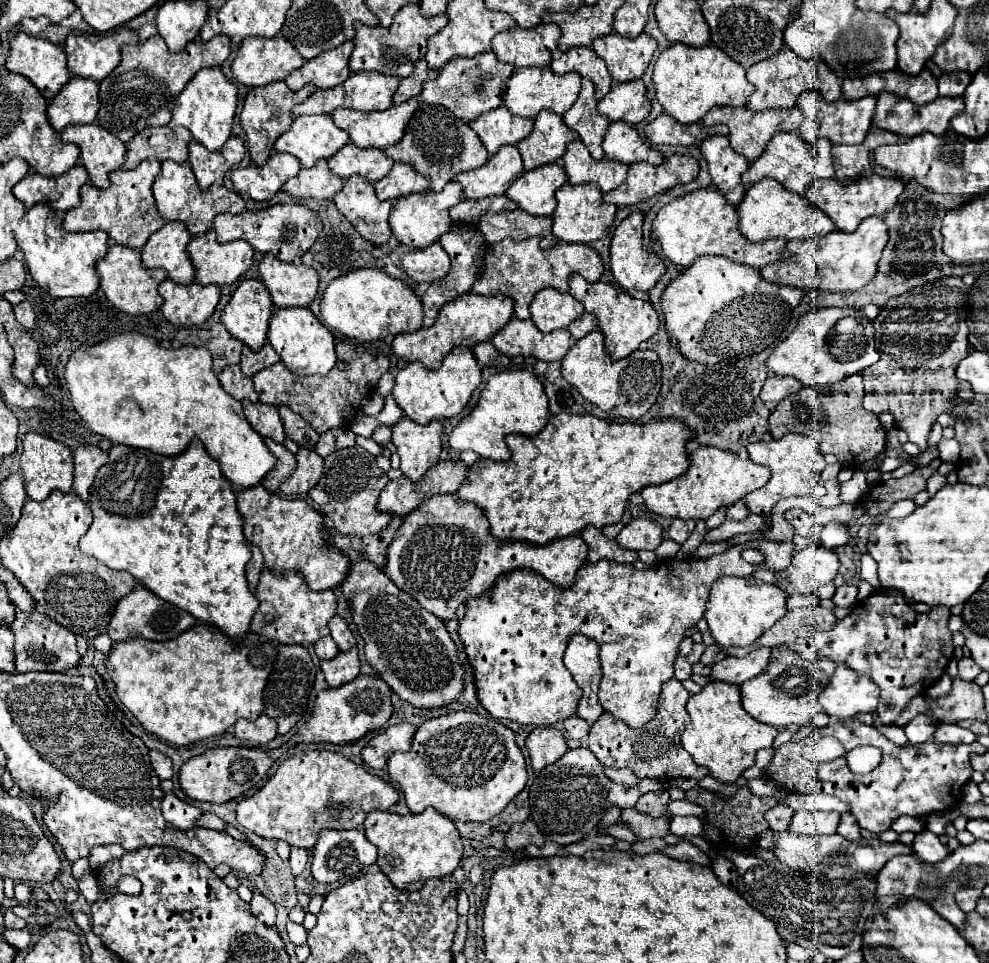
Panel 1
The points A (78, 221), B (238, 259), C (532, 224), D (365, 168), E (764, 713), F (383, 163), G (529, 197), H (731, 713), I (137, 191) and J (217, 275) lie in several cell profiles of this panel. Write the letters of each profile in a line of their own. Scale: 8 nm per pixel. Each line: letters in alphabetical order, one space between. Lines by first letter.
A I
B J
C
D F
E
G
H

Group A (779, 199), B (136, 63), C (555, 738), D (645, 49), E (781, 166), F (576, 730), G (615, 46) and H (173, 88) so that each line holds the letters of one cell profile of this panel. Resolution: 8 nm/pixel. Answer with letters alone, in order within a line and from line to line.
A
B H
C
D G
E
F

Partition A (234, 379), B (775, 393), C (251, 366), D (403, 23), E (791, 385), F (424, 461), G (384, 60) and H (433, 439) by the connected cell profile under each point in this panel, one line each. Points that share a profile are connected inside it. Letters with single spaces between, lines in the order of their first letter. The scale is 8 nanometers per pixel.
A
B E
C
D G
F H

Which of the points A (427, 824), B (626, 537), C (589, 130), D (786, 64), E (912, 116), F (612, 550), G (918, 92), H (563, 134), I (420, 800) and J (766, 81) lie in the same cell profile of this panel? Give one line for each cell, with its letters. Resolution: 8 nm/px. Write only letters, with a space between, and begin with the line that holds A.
A
B
C
D J
E
F
G
H
I

